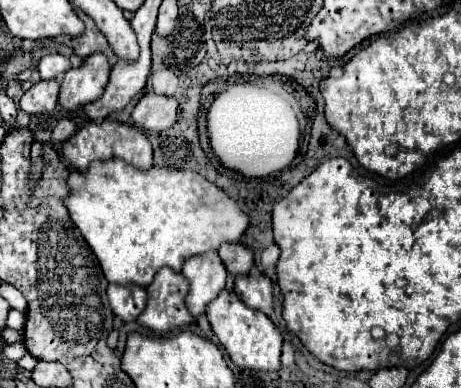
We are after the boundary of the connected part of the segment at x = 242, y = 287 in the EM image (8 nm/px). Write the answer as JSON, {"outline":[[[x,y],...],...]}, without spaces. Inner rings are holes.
{"outline":[[[266,274],[238,276],[234,290],[240,296],[240,300],[244,304],[248,304],[250,308],[256,308],[256,310],[262,310],[264,314],[270,314],[274,302],[272,302],[272,282]]]}

